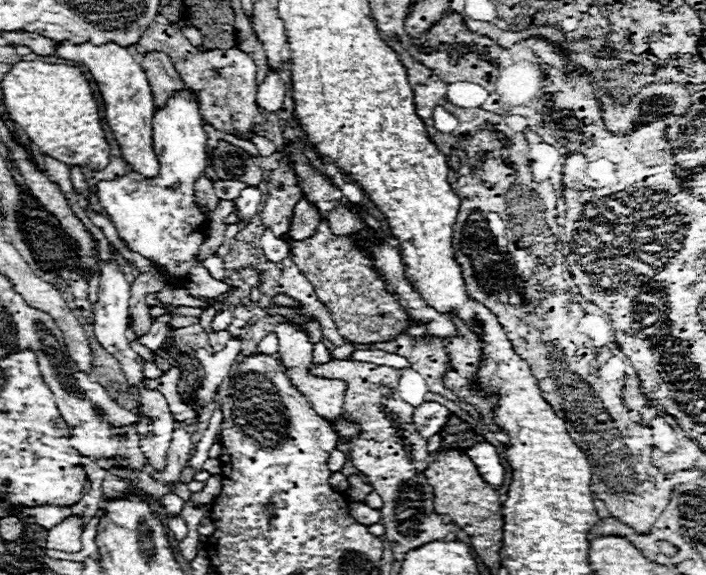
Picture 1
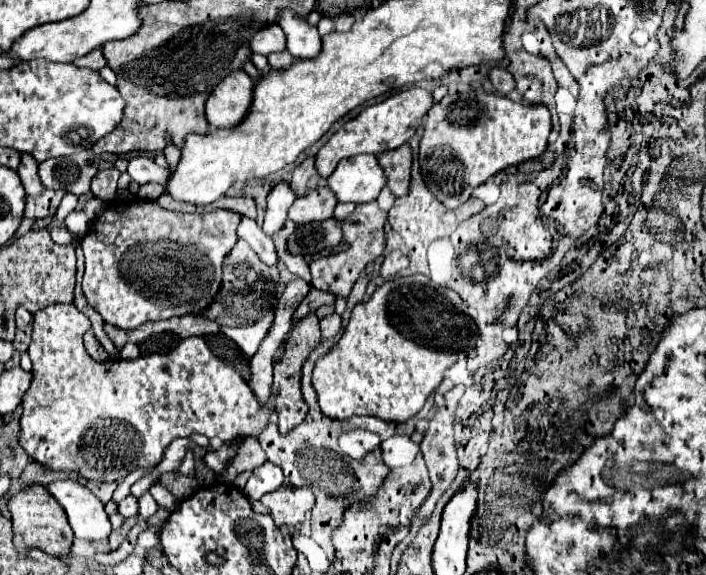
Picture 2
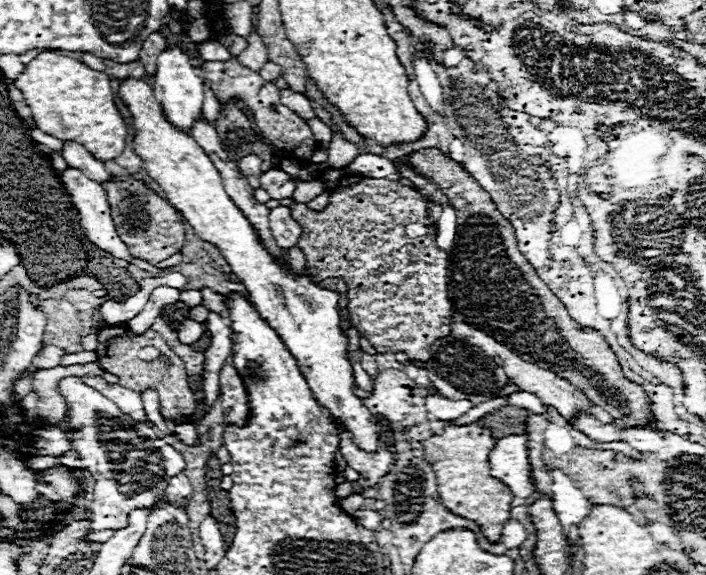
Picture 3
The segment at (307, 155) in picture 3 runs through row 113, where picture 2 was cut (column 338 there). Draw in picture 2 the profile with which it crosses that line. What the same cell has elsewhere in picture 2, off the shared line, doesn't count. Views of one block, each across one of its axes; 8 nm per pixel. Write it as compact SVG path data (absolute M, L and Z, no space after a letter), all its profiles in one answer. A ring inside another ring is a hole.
M366 202L366 204L358 204L356 210L342 222L342 230L344 230L344 240L350 244L346 250L336 252L332 256L326 258L318 258L310 264L312 270L312 286L318 290L326 290L332 292L334 296L344 296L348 298L354 282L358 280L360 272L376 258L384 252L386 246L386 236L384 236L384 224L386 224L388 212L382 210L378 206L378 202Z

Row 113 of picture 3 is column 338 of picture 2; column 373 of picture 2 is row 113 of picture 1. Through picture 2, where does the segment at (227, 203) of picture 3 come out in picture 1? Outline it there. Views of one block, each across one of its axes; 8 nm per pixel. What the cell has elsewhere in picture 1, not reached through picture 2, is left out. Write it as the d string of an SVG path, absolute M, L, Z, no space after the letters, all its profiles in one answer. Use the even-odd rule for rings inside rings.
M60 42L56 50L58 58L68 58L84 64L90 74L94 76L102 100L106 104L106 122L120 144L120 150L124 154L124 160L132 164L132 170L146 176L154 178L160 174L160 162L156 158L154 146L152 146L152 118L154 118L154 98L152 90L148 84L148 78L142 70L142 66L132 58L128 48L122 48L114 42L94 46L94 44L80 44L74 46L70 42Z

